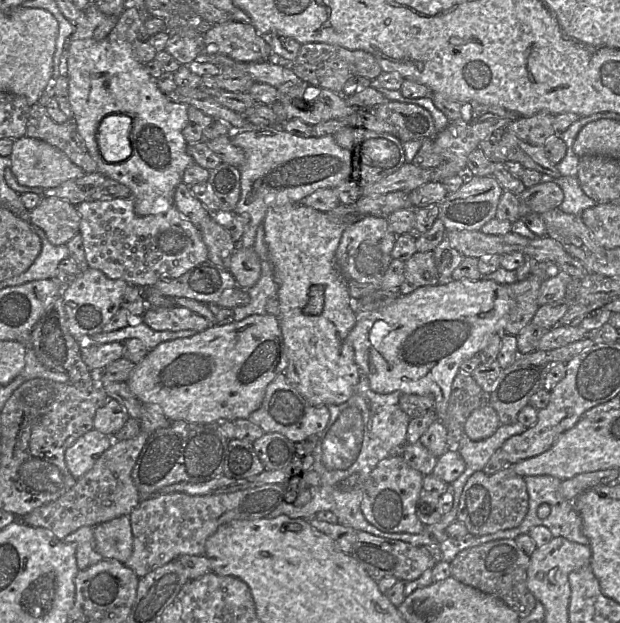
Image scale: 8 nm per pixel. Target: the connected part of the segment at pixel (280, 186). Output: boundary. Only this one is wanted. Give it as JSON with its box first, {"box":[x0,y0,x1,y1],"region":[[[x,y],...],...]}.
{"box":[229,124,350,249],"region":[[[248,124],[243,129],[234,129],[229,136],[233,145],[241,148],[245,154],[244,162],[238,167],[241,176],[241,193],[233,214],[248,214],[250,216],[244,234],[238,242],[235,242],[235,249],[253,248],[257,228],[263,222],[268,209],[302,203],[305,197],[316,190],[335,188],[350,178],[350,153],[336,143],[333,135],[297,136],[284,130],[281,125],[256,126]]]}

